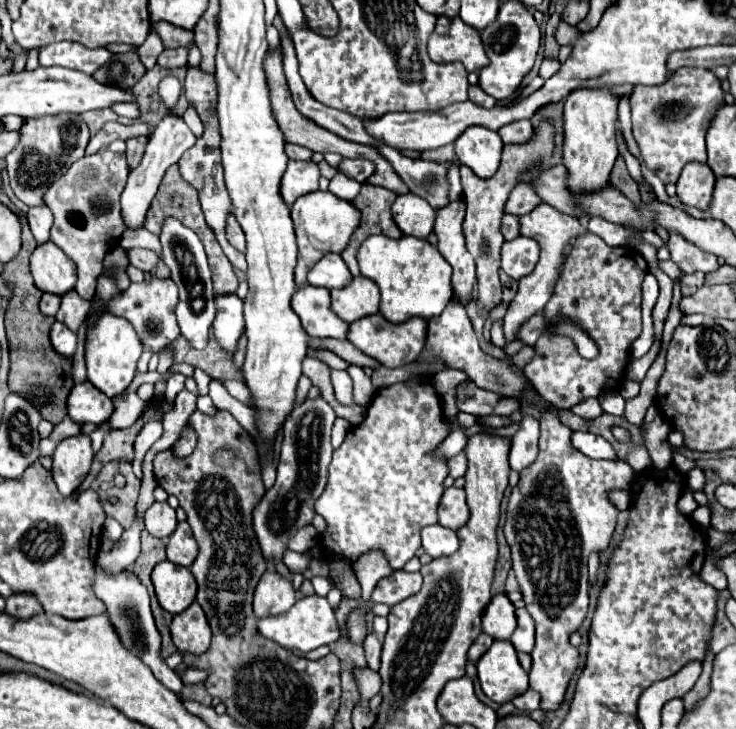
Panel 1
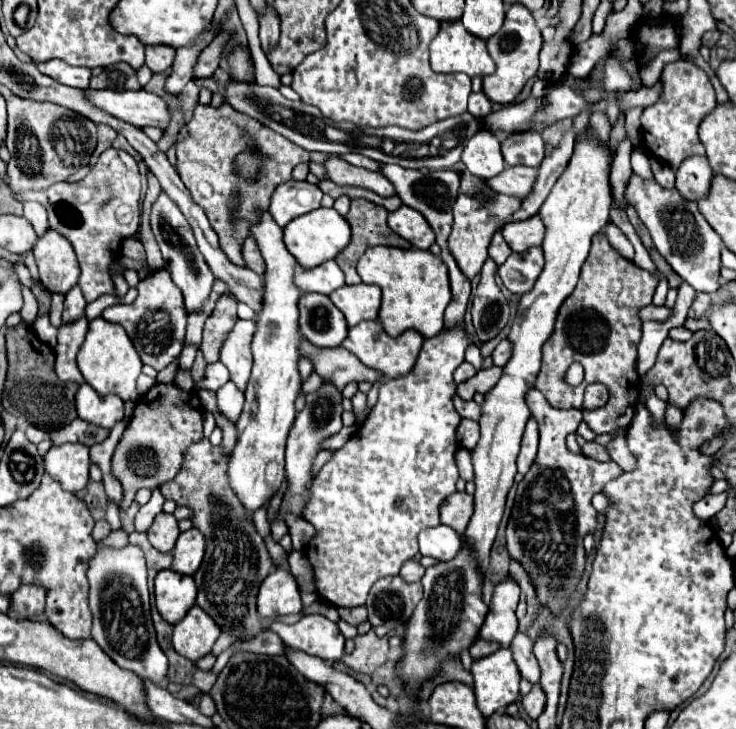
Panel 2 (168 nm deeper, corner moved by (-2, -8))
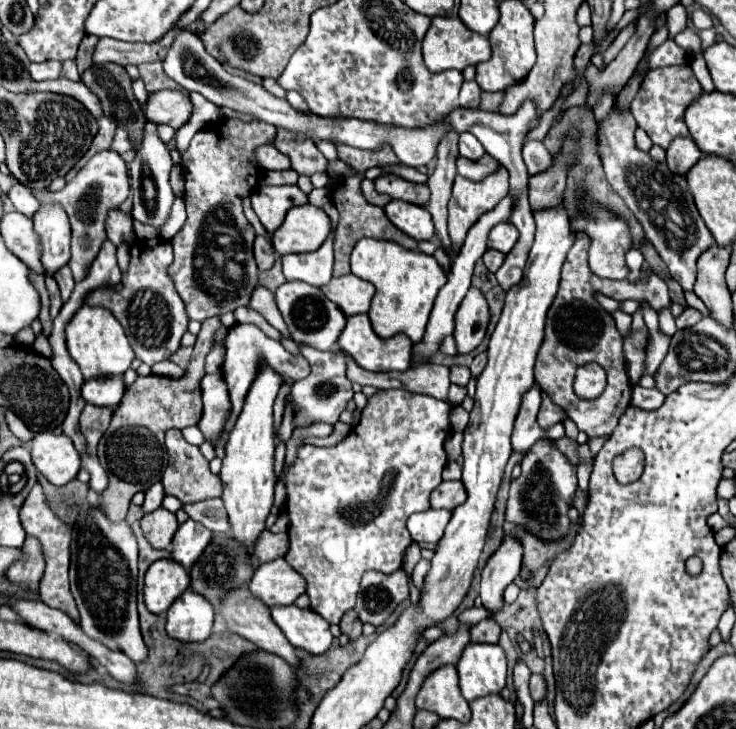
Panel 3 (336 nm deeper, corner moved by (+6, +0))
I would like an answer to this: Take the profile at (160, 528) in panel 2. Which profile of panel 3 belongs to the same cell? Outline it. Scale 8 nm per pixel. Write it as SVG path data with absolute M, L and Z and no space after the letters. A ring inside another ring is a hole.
M157 508L141 518L141 530L143 530L147 542L157 550L165 550L169 546L177 526L179 526L179 522L177 522L175 514L165 508Z

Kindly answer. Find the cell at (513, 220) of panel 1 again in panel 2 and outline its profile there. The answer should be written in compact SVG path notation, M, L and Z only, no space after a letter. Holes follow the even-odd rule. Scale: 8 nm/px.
M497 232L497 234L493 236L491 244L489 244L489 258L491 258L497 266L501 266L501 264L509 258L509 254L511 254L511 248L509 248L507 242L503 240L501 232Z

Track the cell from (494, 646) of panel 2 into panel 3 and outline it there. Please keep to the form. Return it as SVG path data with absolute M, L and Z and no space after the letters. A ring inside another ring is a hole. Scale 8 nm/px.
M493 618L481 620L479 624L471 626L471 630L469 630L471 642L489 642L489 644L497 644L497 642L499 642L499 634L501 634L501 628L497 626L497 622L495 622Z

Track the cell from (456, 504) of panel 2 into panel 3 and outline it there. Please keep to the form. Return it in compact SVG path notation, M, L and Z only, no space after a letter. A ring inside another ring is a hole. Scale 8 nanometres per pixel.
M441 482L431 492L431 508L435 510L455 510L467 498L465 488L461 482Z

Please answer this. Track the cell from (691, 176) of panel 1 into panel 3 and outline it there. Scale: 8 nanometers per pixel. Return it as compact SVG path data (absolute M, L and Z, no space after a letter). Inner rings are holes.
M691 138L673 140L673 144L667 148L667 166L679 176L685 176L699 160L701 150L697 148L697 144L693 144Z

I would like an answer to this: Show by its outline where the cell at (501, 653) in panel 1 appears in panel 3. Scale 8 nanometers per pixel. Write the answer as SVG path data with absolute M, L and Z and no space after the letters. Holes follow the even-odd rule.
M467 644L459 662L459 686L465 700L499 694L505 688L507 660L499 644Z

